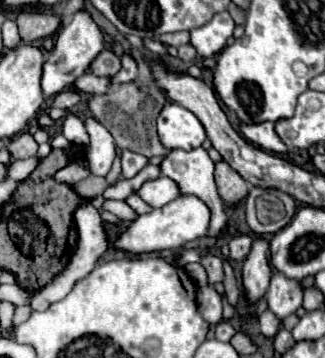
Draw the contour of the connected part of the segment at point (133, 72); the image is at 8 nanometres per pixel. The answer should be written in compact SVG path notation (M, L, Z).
M126 52L126 56L122 56L122 70L112 78L114 84L122 84L122 82L132 82L138 78L138 66L136 60Z

